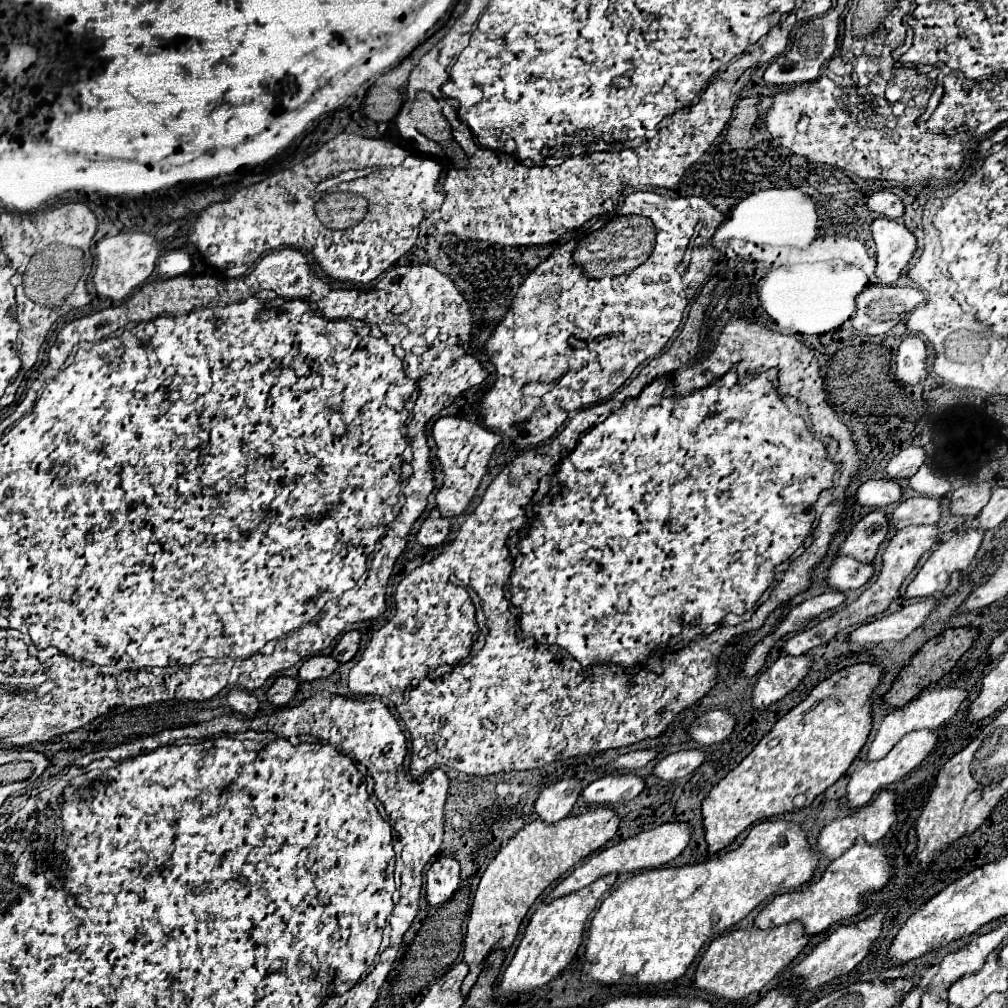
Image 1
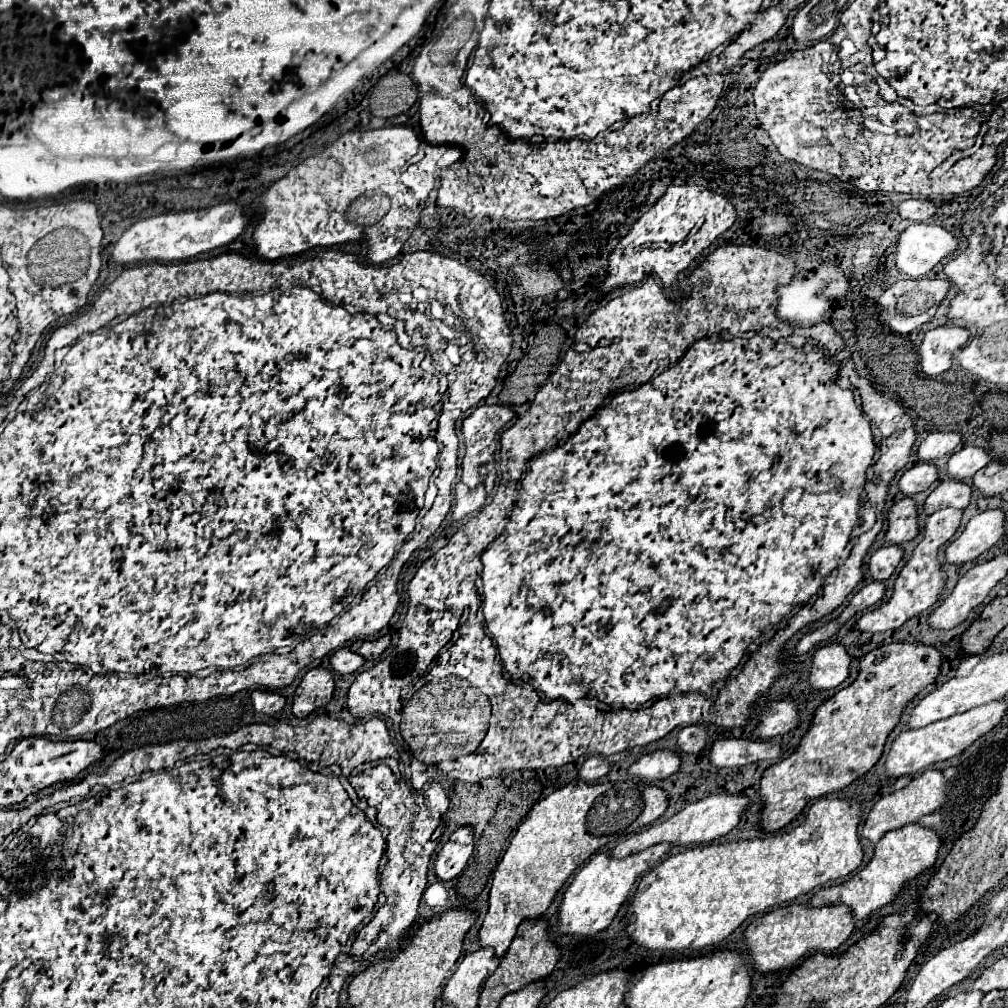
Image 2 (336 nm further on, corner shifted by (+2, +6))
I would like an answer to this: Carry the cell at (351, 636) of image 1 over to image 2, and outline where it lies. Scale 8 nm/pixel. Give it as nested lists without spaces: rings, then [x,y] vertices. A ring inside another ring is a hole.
[[[386,634],[384,637],[373,641],[357,640],[351,645],[351,650],[355,653],[360,653],[365,659],[378,660],[390,643],[391,635]]]

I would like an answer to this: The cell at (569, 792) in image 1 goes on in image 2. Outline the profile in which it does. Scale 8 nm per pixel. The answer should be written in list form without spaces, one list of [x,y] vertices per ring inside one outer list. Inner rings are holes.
[[[590,757],[582,763],[580,771],[578,771],[578,781],[584,783],[594,783],[600,777],[604,777],[610,769],[610,761],[606,761],[604,757]]]

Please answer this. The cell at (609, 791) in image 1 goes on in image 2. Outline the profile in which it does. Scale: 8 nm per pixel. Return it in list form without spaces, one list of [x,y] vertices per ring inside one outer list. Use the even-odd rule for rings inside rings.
[[[654,751],[640,757],[628,769],[628,779],[642,779],[642,781],[658,781],[666,779],[676,773],[680,767],[680,757],[674,751]]]

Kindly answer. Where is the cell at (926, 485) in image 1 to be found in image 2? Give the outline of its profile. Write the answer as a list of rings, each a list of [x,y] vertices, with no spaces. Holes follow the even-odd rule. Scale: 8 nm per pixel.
[[[962,447],[960,451],[952,453],[946,463],[946,475],[956,481],[970,481],[976,471],[988,465],[992,457],[980,447]]]

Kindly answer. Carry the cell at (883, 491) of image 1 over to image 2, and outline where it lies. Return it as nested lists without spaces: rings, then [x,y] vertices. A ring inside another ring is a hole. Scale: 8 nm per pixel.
[[[916,463],[912,469],[908,469],[900,481],[898,489],[904,495],[914,495],[920,491],[926,491],[934,481],[938,479],[938,469],[932,463]]]

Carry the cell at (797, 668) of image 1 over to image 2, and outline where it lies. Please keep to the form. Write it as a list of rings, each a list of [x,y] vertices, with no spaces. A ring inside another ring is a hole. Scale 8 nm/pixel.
[[[822,645],[814,651],[808,683],[812,689],[836,689],[850,673],[850,657],[842,645]]]

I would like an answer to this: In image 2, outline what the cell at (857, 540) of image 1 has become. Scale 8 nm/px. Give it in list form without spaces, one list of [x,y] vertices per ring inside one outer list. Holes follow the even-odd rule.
[[[910,497],[894,501],[894,505],[888,511],[886,539],[894,545],[900,545],[900,543],[906,543],[906,541],[914,539],[916,533],[918,533],[916,503]]]

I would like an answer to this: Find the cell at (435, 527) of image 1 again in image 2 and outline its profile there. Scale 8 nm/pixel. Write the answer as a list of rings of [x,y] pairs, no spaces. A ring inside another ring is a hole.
[[[464,483],[456,485],[456,505],[452,509],[452,519],[460,521],[468,515],[472,515],[474,511],[482,509],[486,503],[486,491],[482,485],[478,485],[474,491],[470,491]]]

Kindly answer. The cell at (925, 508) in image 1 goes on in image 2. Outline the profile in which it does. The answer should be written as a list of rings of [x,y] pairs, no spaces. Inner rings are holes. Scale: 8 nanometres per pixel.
[[[944,479],[924,501],[924,513],[930,515],[942,507],[954,507],[954,509],[964,509],[970,503],[970,485],[962,481],[952,481]]]

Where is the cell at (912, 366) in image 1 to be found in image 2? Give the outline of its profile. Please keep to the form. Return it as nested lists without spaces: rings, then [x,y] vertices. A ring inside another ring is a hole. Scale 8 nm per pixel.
[[[936,327],[926,331],[920,345],[921,371],[927,377],[934,377],[950,369],[954,351],[962,347],[968,337],[970,333],[962,327]]]

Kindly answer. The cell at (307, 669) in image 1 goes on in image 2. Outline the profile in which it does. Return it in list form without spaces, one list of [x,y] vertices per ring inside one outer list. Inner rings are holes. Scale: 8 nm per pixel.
[[[346,647],[338,649],[338,651],[330,657],[332,669],[334,669],[336,673],[342,673],[342,675],[344,675],[344,673],[354,673],[362,663],[364,663],[364,659],[362,659],[358,653],[354,653],[354,651],[346,649]]]

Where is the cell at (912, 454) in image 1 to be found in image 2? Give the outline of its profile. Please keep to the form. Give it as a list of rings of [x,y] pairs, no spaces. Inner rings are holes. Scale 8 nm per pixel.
[[[930,433],[918,447],[916,457],[920,463],[932,463],[944,455],[950,455],[956,445],[962,441],[962,437],[958,433]]]

